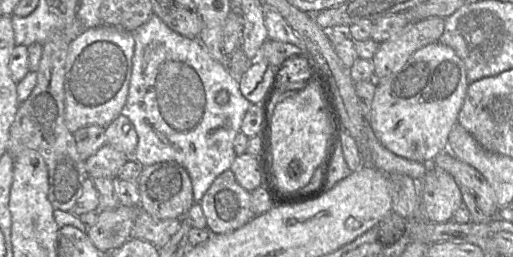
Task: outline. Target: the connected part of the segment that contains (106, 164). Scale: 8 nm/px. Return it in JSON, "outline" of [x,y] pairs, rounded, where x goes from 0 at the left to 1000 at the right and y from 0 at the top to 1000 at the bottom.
{"outline":[[[207,556],[166,623],[170,681],[179,696],[193,689],[224,696],[234,654],[250,619],[244,595]]]}

